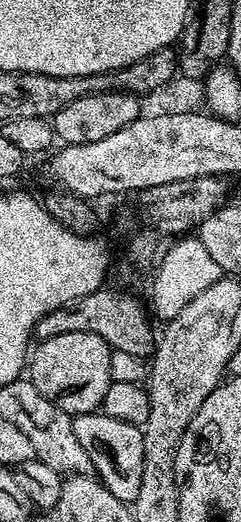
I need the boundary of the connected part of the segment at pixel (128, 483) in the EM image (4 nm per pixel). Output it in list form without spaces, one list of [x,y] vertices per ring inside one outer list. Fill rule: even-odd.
[[[102,411],[75,414],[72,422],[74,423],[74,436],[78,439],[78,443],[82,443],[86,455],[90,455],[90,463],[95,476],[104,484],[106,491],[110,491],[110,495],[114,495],[114,499],[119,501],[125,503],[136,501],[138,499],[138,486],[142,484],[141,426],[122,423],[122,419],[110,419],[110,415],[106,415]]]

